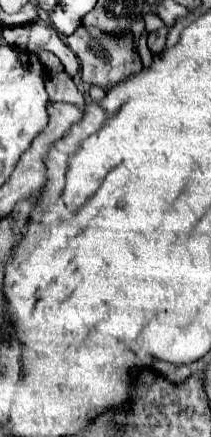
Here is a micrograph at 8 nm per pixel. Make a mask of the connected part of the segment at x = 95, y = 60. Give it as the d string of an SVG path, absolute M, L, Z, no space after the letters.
M81 24L71 36L67 36L67 46L81 62L81 80L87 84L99 84L105 90L129 78L133 72L139 72L143 66L139 56L135 54L133 34L103 34L103 30L95 26L87 28Z

